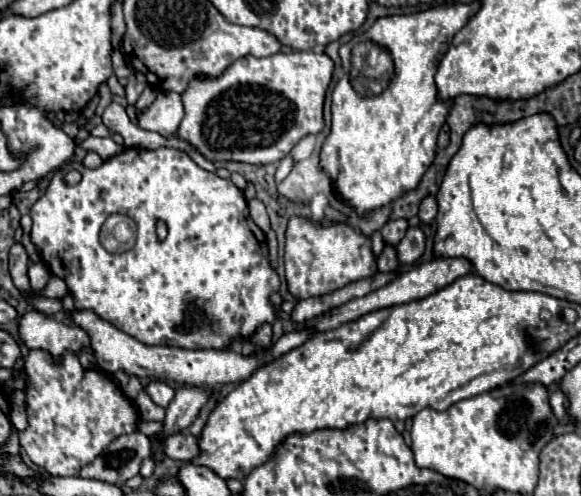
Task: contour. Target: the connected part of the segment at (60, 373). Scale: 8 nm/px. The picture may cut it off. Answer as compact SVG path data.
M32 349L26 357L24 371L28 375L26 385L26 415L28 427L20 431L20 445L30 457L34 465L44 469L52 477L76 477L80 469L92 463L116 437L124 433L134 433L138 429L138 409L132 399L128 399L120 385L110 379L106 373L84 369L74 353L68 353L60 365L52 365L52 357L48 353L40 353L40 349Z

